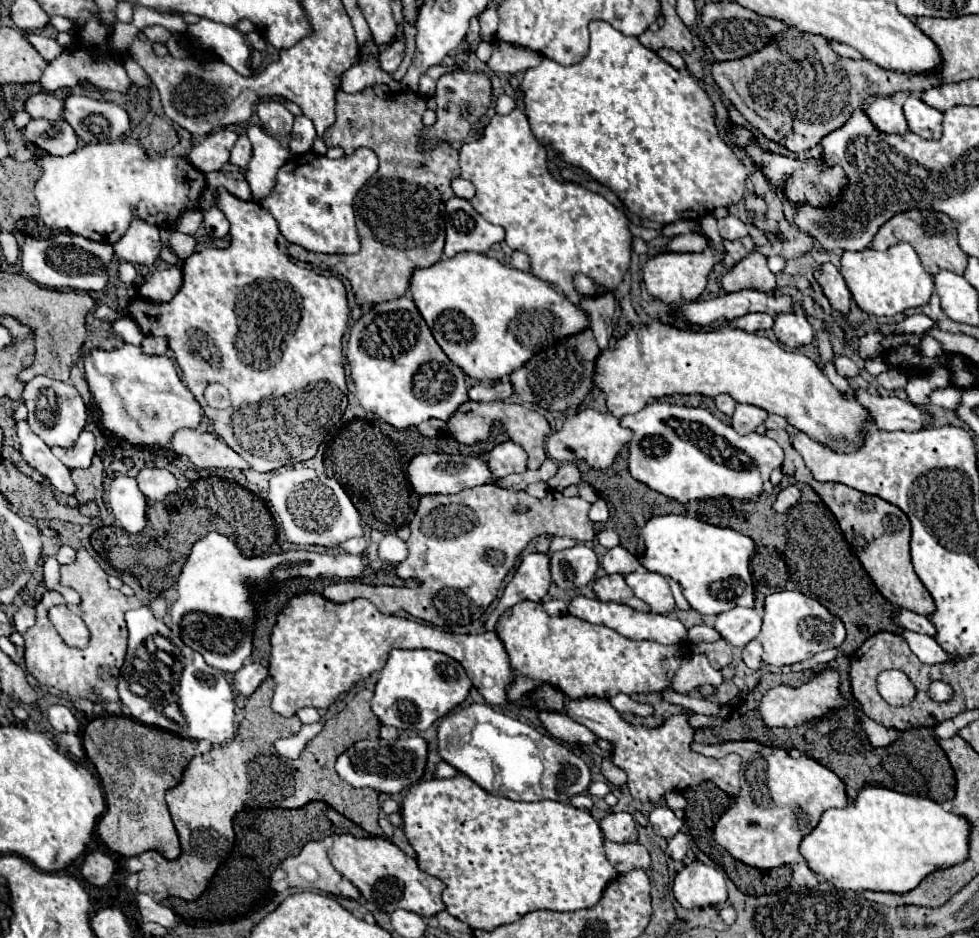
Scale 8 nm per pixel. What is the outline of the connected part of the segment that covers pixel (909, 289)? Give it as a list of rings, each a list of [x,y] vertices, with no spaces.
[[[897,242],[885,252],[873,248],[857,252],[847,250],[841,256],[841,274],[857,306],[875,316],[893,316],[897,312],[905,312],[907,308],[923,306],[935,292],[933,278],[925,272],[915,248],[907,242]]]

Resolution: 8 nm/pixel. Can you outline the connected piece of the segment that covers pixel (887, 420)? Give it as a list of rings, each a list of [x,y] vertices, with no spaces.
[[[857,388],[853,396],[869,412],[867,422],[877,426],[879,430],[915,432],[927,424],[927,410],[907,400],[901,400],[895,396],[889,396],[889,398],[873,396],[863,388]]]

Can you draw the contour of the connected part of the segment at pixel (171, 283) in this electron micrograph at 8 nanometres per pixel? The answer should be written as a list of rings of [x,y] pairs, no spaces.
[[[171,266],[167,270],[157,270],[151,274],[151,278],[139,286],[139,296],[151,302],[169,302],[181,288],[183,278],[181,278],[181,270]]]

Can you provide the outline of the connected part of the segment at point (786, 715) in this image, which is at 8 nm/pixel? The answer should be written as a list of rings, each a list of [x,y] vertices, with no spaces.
[[[827,670],[825,674],[817,674],[813,676],[811,682],[803,684],[801,688],[789,688],[789,686],[777,686],[773,690],[769,690],[763,700],[761,700],[761,716],[765,720],[767,726],[785,726],[785,728],[791,728],[791,726],[797,726],[797,724],[803,724],[811,718],[817,718],[817,716],[823,716],[827,714],[829,710],[837,710],[841,706],[845,706],[847,700],[841,698],[839,694],[839,674],[835,670]]]

